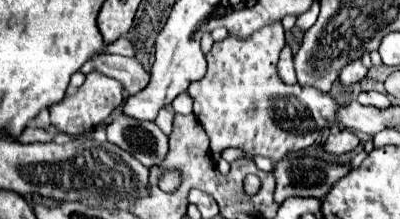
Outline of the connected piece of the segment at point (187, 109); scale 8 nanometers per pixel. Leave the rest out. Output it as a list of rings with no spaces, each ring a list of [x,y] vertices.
[[[187,92],[181,93],[173,100],[172,107],[176,114],[191,114],[193,112],[193,99],[189,97]]]

